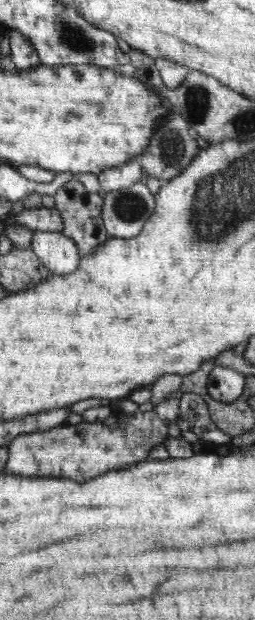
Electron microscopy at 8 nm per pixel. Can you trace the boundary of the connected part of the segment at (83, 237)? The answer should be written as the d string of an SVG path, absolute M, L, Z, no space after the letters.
M76 177L63 180L63 185L54 193L55 207L60 211L63 222L63 233L78 245L80 256L90 254L100 243L110 238L102 218L103 199L98 192L86 188Z

